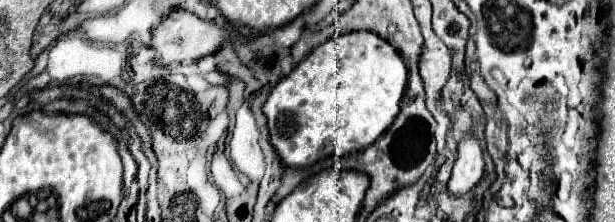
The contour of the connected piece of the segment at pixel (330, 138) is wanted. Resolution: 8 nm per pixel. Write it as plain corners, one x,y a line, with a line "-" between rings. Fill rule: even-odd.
353,31
337,33
323,45
315,47
305,61
301,61
285,79
281,79
267,103
263,113
267,115
267,125
271,133
271,143
279,153
281,161
289,167
311,167
319,161
321,151
327,145
339,147
345,153
361,151
377,141
383,131
393,123
399,113
399,103
407,87
407,67
397,49
393,49
385,39
373,31

